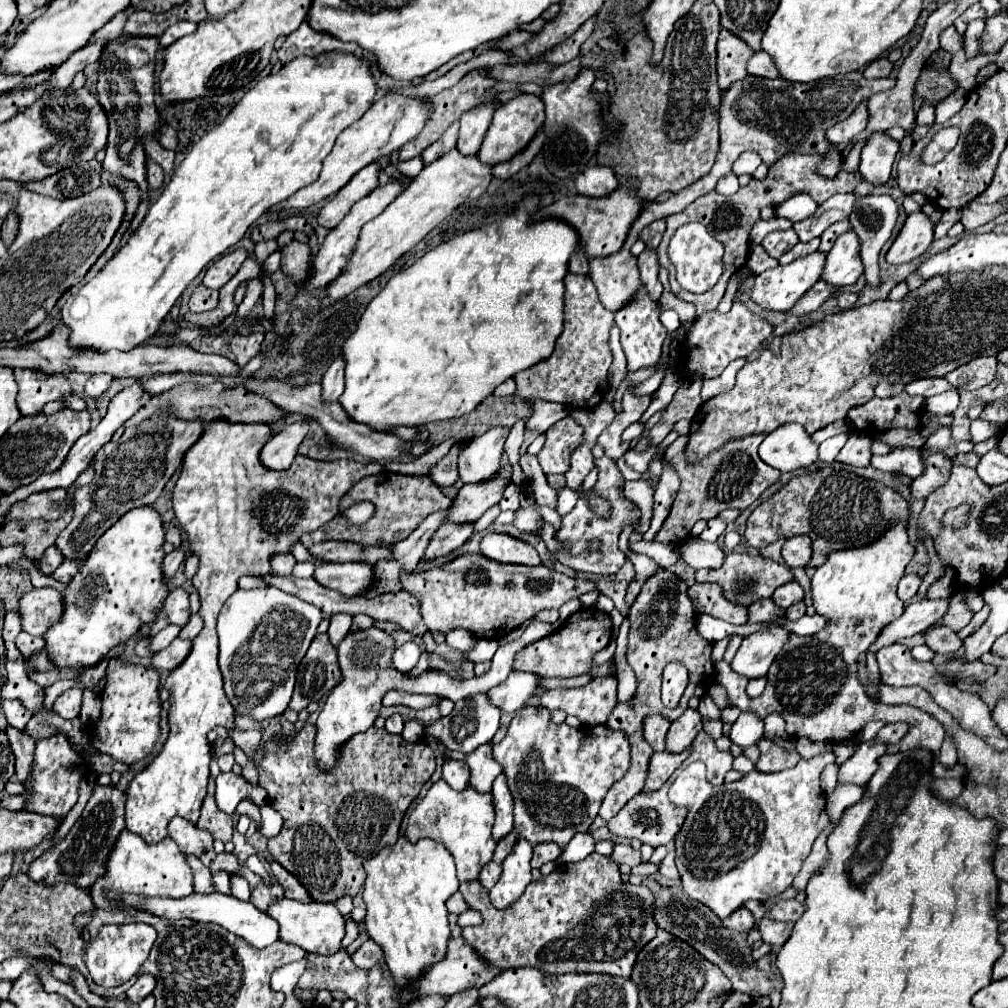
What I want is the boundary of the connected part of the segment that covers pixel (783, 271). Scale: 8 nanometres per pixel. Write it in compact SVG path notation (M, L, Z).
M814 252L810 256L804 256L804 258L798 258L798 260L790 262L788 266L776 266L772 270L766 270L766 272L758 274L756 280L754 280L754 286L748 290L748 294L764 310L782 310L782 312L786 312L786 310L790 310L790 306L794 306L794 302L798 302L798 298L802 298L802 294L810 286L814 286L814 282L820 280L824 264L826 264L826 254Z

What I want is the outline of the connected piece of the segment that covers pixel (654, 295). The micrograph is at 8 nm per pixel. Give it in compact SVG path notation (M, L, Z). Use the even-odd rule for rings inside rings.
M644 250L638 256L638 270L640 270L640 280L646 286L646 292L652 300L658 300L662 294L662 284L658 280L658 258L656 250Z

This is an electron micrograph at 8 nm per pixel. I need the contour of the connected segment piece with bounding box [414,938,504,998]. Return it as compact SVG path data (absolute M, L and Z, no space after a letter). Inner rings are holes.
M452 938L450 946L448 946L448 956L442 962L434 964L430 970L426 970L426 974L422 974L422 980L414 982L414 988L416 988L416 992L424 992L426 996L428 994L438 994L438 996L450 998L450 996L454 996L458 992L464 992L468 988L480 990L484 984L488 984L492 978L496 978L502 972L504 972L502 968L488 964L474 950L474 946L470 946L464 938Z

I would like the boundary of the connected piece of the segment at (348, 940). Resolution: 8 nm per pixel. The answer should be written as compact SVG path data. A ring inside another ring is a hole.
M350 917L346 921L346 934L342 942L342 948L346 950L347 946L350 945L358 937L358 924L353 922Z

